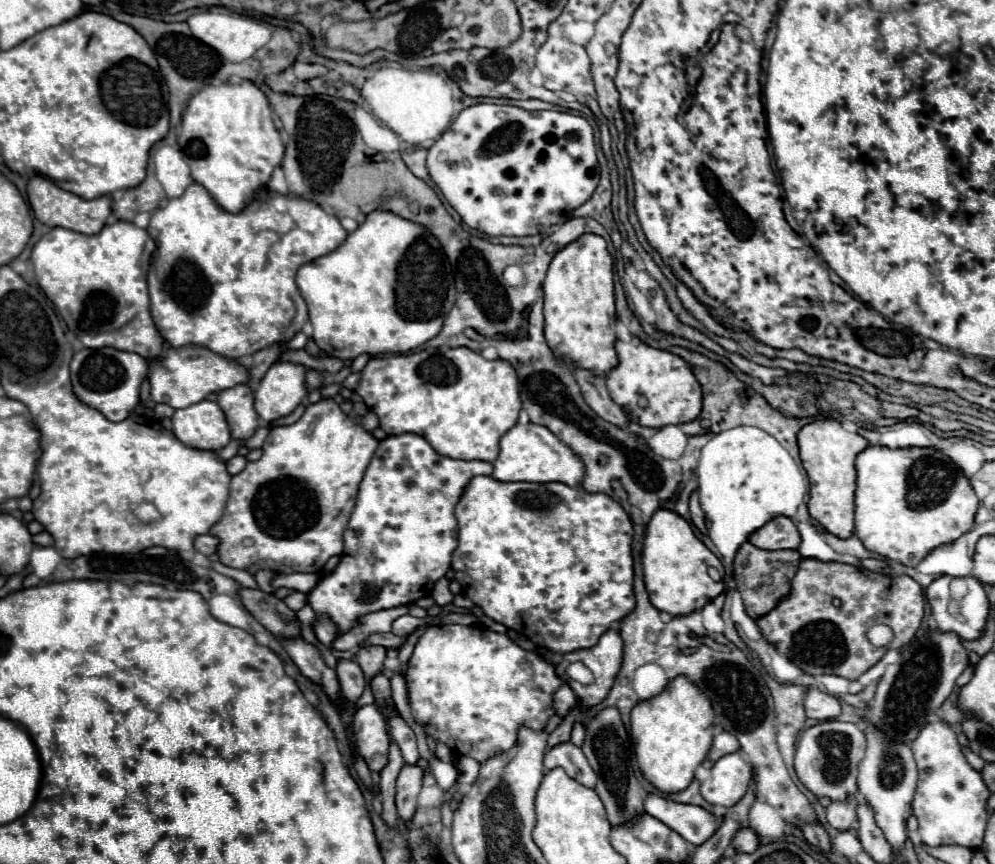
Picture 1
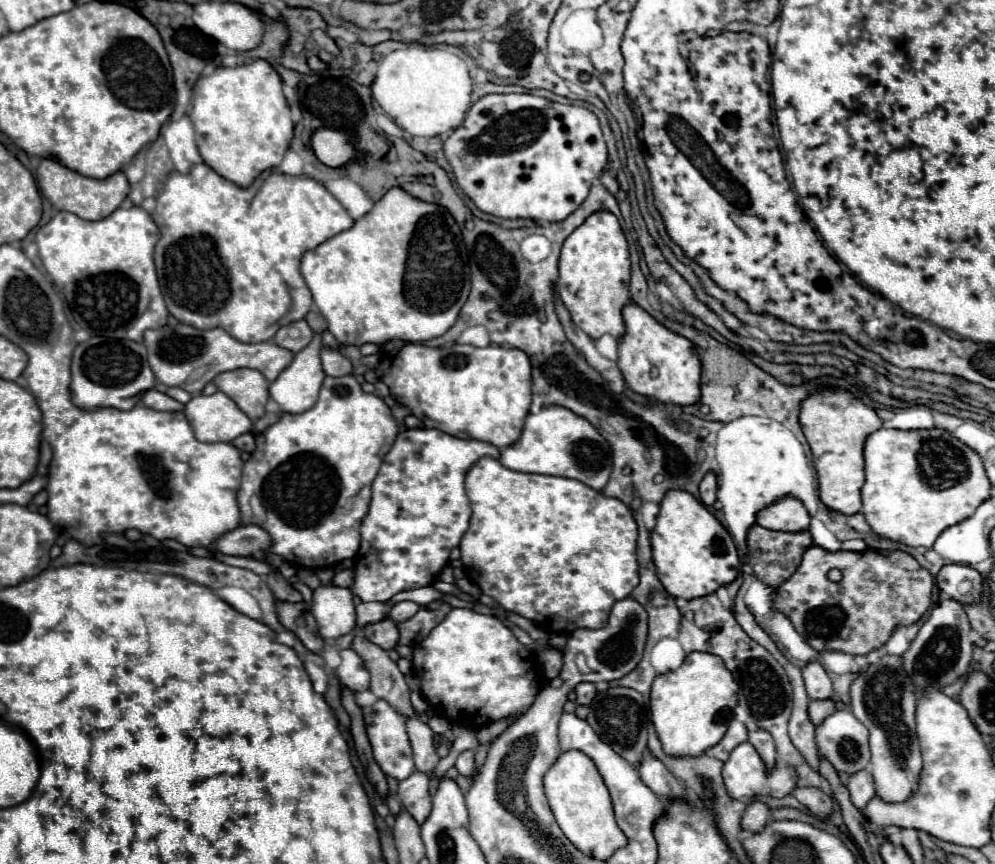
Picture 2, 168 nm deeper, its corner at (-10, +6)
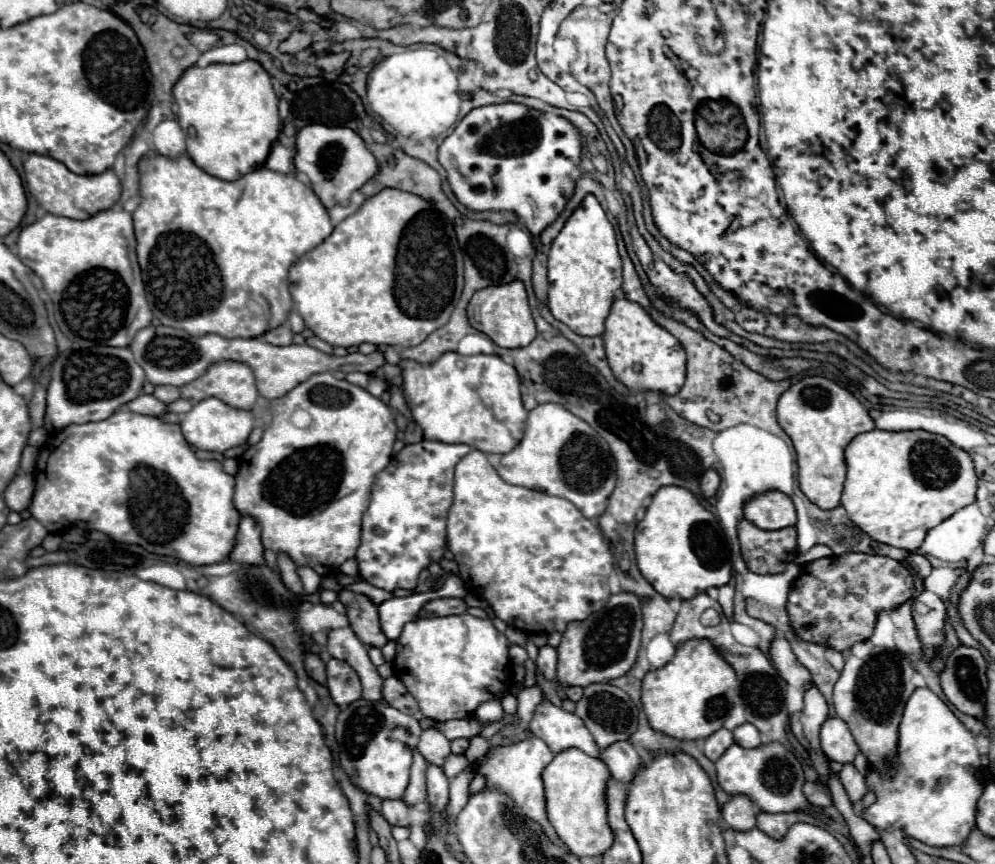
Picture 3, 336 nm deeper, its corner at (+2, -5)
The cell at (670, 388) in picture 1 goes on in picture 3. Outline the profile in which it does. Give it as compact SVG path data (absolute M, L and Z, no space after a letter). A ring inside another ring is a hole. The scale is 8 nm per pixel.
M619 296L611 312L605 320L605 334L603 344L607 352L607 362L611 366L613 376L623 382L629 392L661 392L667 396L677 394L685 384L685 350L661 326L657 326L649 314L635 302L625 300ZM633 366L639 366L641 370L633 370Z

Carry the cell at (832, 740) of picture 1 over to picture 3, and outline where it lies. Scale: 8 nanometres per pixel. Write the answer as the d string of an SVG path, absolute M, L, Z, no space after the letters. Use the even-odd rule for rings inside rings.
M827 718L821 726L821 750L829 762L851 764L859 752L849 728L841 718Z

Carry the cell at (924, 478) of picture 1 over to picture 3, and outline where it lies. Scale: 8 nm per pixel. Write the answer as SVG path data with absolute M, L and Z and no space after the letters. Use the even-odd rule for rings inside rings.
M871 430L859 434L845 448L845 462L847 462L847 480L841 496L841 506L871 540L887 546L915 552L923 544L925 534L931 528L951 518L963 506L975 502L979 478L975 474L971 456L965 450L953 446L947 438L925 430L911 430L911 432Z

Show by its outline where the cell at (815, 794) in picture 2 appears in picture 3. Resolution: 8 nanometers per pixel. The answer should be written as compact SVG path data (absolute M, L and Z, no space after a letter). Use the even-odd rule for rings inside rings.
M805 782L803 784L803 794L813 808L825 808L825 806L833 804L833 800L829 796L829 790L825 786L821 786L819 782Z

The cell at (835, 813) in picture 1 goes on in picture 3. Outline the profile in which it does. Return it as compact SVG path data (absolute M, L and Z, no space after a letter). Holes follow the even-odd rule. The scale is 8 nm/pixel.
M853 764L849 766L843 766L841 774L839 774L839 780L849 796L849 800L855 804L855 802L861 802L865 792L867 792L867 786L865 786L865 778L855 770Z

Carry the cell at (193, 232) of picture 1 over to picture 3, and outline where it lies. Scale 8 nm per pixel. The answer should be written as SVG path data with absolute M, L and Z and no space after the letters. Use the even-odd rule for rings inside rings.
M185 154L181 158L175 158L175 162L171 158L155 156L149 160L143 158L139 164L141 164L139 166L139 170L141 170L141 204L133 212L133 222L135 222L139 266L143 270L147 302L149 302L153 316L159 318L159 322L163 326L179 328L179 330L185 330L187 334L193 334L193 336L205 336L209 332L215 332L215 334L221 334L223 338L259 338L267 330L281 326L289 318L289 312L293 306L293 300L291 300L291 294L287 288L289 286L287 284L289 266L293 262L297 262L297 258L301 258L301 254L307 254L309 250L313 250L313 246L319 246L333 232L333 224L329 220L327 208L321 204L317 194L311 188L307 188L303 182L299 182L295 176L277 174L273 170L267 170L265 166L259 166L255 172L241 176L237 182L223 182L223 180L209 176L201 168L197 168L191 162L191 158Z

